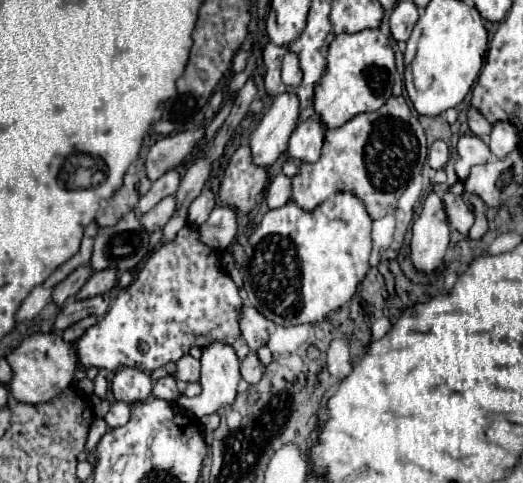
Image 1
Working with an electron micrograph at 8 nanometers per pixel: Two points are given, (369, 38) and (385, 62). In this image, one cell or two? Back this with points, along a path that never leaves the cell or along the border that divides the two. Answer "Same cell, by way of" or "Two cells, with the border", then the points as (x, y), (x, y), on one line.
Same cell, by way of (374, 48)

